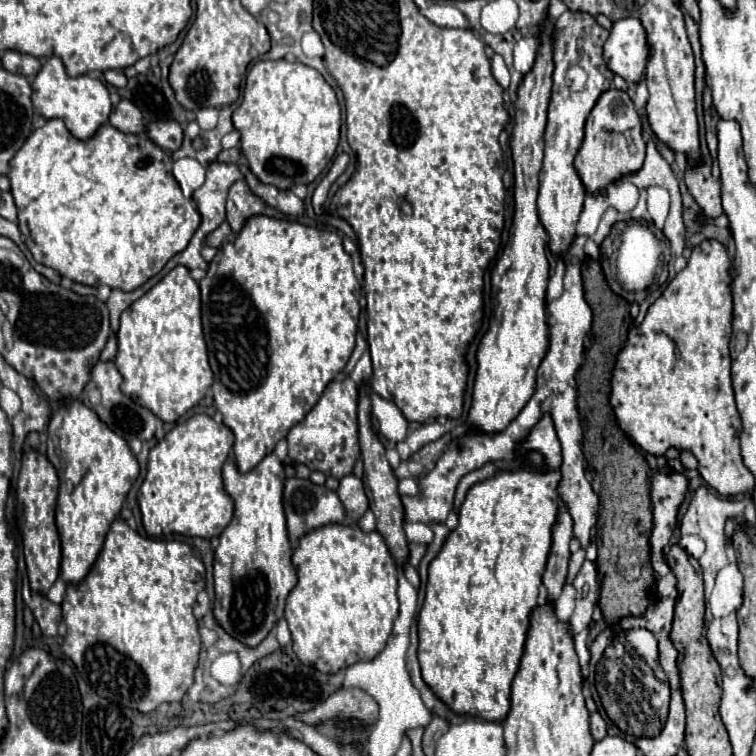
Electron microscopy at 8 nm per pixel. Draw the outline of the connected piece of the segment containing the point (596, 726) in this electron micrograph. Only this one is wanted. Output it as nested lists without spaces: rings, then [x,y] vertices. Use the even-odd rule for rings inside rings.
[[[593,713],[593,715],[591,715],[591,735],[593,735],[595,741],[601,741],[601,739],[607,735],[607,731],[605,731],[605,721],[603,721],[603,717],[601,717],[599,713]]]

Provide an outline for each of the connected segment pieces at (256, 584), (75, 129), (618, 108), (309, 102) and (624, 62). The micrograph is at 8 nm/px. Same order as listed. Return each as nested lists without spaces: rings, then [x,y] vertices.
[[[271,453],[267,455],[253,471],[239,473],[233,461],[227,461],[223,467],[223,485],[227,495],[235,503],[235,515],[231,523],[225,527],[225,531],[219,537],[219,547],[215,549],[215,607],[213,615],[215,621],[237,641],[241,641],[247,647],[257,647],[269,631],[275,627],[275,623],[281,619],[285,601],[297,585],[297,575],[291,565],[291,545],[287,539],[287,527],[285,527],[285,513],[283,513],[283,465],[279,459]]]
[[[49,57],[47,63],[39,69],[33,83],[33,107],[39,115],[45,119],[61,119],[69,133],[77,139],[89,139],[109,117],[111,113],[111,101],[109,91],[99,79],[91,79],[87,75],[69,77],[63,69],[63,63],[59,57]]]
[[[609,89],[605,91],[597,105],[593,107],[591,115],[587,117],[585,123],[585,139],[583,145],[575,157],[575,169],[579,179],[583,181],[587,193],[605,193],[605,185],[611,185],[613,181],[621,179],[623,175],[633,175],[637,173],[637,169],[641,169],[643,165],[643,155],[645,155],[645,143],[641,137],[641,119],[633,107],[633,101],[629,99],[629,95],[625,91],[617,91],[617,89]]]
[[[257,61],[247,73],[243,103],[233,113],[233,125],[241,133],[241,153],[253,175],[281,191],[293,185],[309,185],[333,161],[339,143],[341,111],[335,91],[315,69],[295,61]]]
[[[635,17],[615,21],[603,47],[603,59],[615,75],[621,75],[627,83],[637,83],[649,59],[647,35],[641,21]]]

